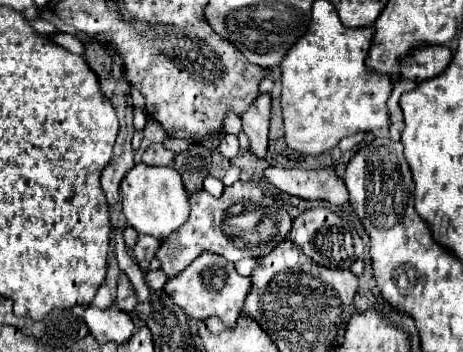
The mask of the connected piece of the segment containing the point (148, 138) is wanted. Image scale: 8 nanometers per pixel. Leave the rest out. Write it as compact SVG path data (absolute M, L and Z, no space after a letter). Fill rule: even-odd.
M148 120L146 122L146 126L144 126L144 140L142 140L142 144L140 144L140 148L136 150L136 162L140 162L142 160L142 154L144 154L144 150L150 146L150 144L154 144L154 142L164 142L168 138L168 134L164 132L164 128L156 122L156 120Z

